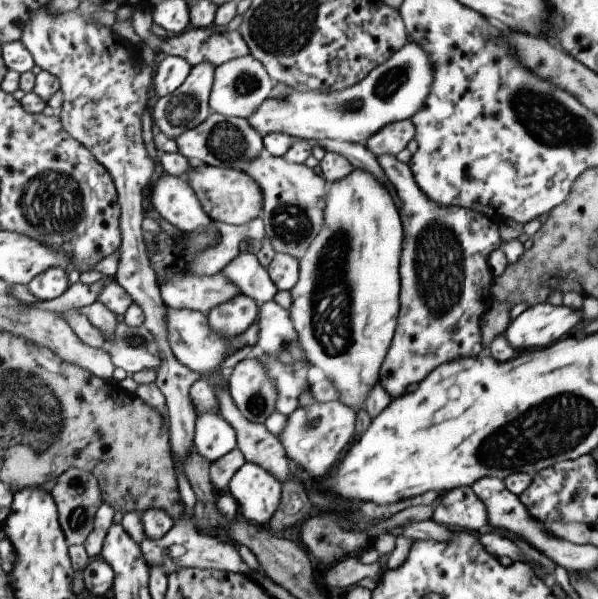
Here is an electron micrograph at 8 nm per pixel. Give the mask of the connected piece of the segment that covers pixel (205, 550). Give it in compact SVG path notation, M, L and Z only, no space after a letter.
M172 461L174 474L176 475L176 487L178 487L178 495L184 505L182 517L178 517L173 521L172 527L159 537L158 539L143 539L138 547L140 548L140 555L146 561L146 565L151 567L161 567L164 573L174 573L177 569L182 568L210 568L214 570L222 570L232 573L240 573L240 575L248 576L250 568L238 557L238 551L234 545L230 543L222 543L216 540L215 537L199 534L192 525L192 517L190 511L194 509L196 503L194 492L188 483L188 480L183 473L182 467L176 467Z

